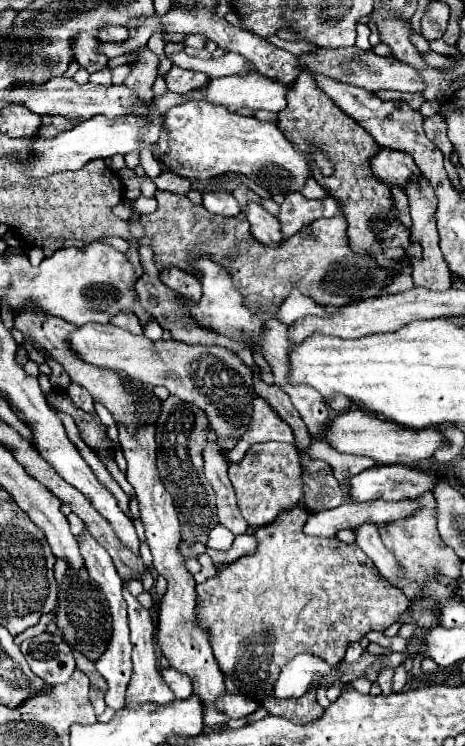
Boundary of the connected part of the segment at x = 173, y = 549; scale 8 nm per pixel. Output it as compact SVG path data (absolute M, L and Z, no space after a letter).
M118 426L120 430L120 446L128 462L126 478L136 490L136 498L140 502L140 520L146 530L146 542L150 546L150 552L154 556L154 568L158 574L162 574L168 580L168 590L160 604L160 620L158 620L158 646L162 654L166 656L168 664L184 672L194 682L194 694L202 698L204 702L204 724L208 728L222 728L228 718L214 710L214 702L220 694L226 692L224 688L224 674L216 666L212 648L210 648L210 632L204 630L196 622L196 582L192 574L186 568L186 560L178 550L180 542L180 522L176 518L176 510L172 504L172 496L166 492L158 470L156 470L156 442L154 442L154 426L142 426L138 434L130 434L126 426Z

